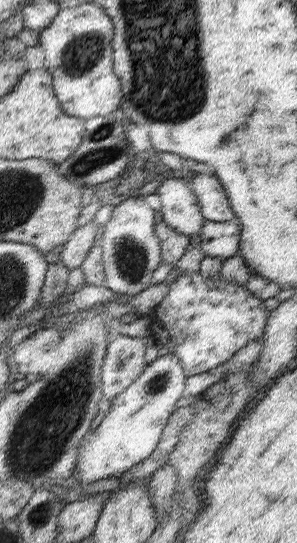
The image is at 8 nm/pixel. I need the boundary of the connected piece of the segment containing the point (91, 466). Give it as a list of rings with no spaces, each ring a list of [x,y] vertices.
[[[169,352],[153,361],[145,373],[114,401],[110,413],[102,417],[87,436],[77,468],[81,482],[101,482],[145,462],[157,450],[179,400],[187,394],[189,380],[187,368],[177,354]]]

